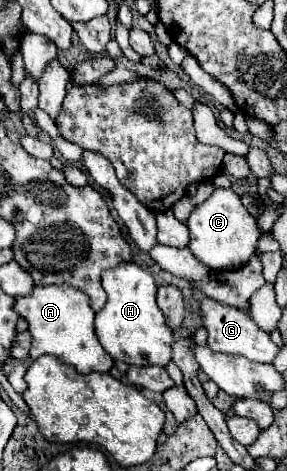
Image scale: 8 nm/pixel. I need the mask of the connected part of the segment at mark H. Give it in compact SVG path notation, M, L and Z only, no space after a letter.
M127 262L119 268L101 272L101 284L107 292L107 302L95 314L95 334L105 352L113 360L121 360L129 366L167 366L175 336L155 302L157 286L153 276L135 262Z

